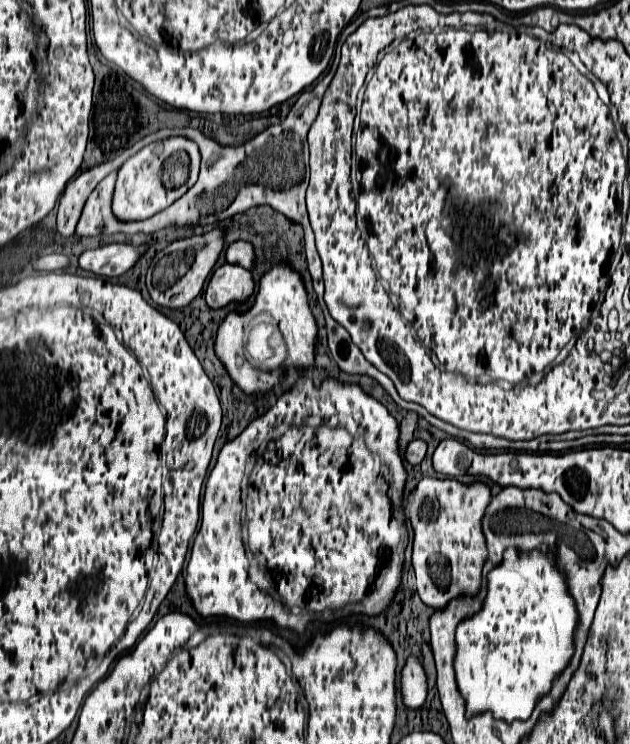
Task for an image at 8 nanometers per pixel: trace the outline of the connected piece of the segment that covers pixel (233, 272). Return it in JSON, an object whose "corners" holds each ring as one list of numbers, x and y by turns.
{"corners":[[223,264,213,272,207,284,205,300,209,308,217,310,225,308,231,302,243,304,253,296,253,292,255,292,255,280,249,270,235,264]]}

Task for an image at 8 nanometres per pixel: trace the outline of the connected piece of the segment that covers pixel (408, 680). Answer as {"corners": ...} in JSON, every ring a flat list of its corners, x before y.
{"corners":[[409,654,405,666,401,668,399,690,403,704,411,710,419,710,427,700,427,674,417,656]]}

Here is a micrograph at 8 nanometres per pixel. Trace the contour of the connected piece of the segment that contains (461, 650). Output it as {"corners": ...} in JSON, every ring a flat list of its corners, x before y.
{"corners":[[507,550,501,566,489,572,489,592,483,610,457,626,457,656,455,674,457,686,467,700,467,714,491,710,495,718,505,722,527,720,537,700,551,688,551,680,559,674,573,656,573,630,577,626,575,600,567,592,565,576,555,568,551,552,519,554]]}

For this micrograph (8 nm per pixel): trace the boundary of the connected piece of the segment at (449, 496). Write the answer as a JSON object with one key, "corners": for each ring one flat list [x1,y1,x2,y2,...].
{"corners":[[423,478,417,484,407,504,415,530,413,568,417,574,417,594,433,610,443,610,449,600,459,596,479,594,481,570,487,558,481,518,485,516,489,498,491,486,485,482,463,484,455,478]]}

